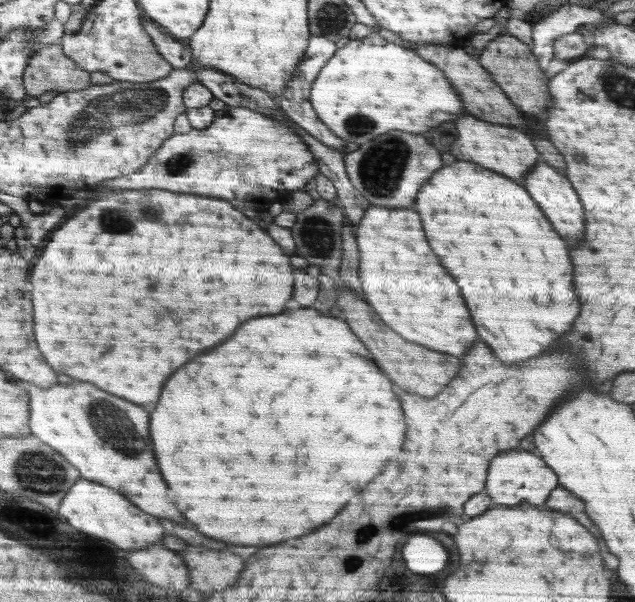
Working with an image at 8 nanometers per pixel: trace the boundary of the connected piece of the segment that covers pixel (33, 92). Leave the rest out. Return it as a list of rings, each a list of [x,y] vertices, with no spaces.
[[[59,44],[46,46],[36,53],[30,61],[30,65],[26,70],[25,85],[27,86],[27,94],[29,97],[40,98],[52,90],[59,93],[68,92],[70,90],[84,90],[92,85],[91,74],[86,70],[81,70],[78,64],[64,53]]]

